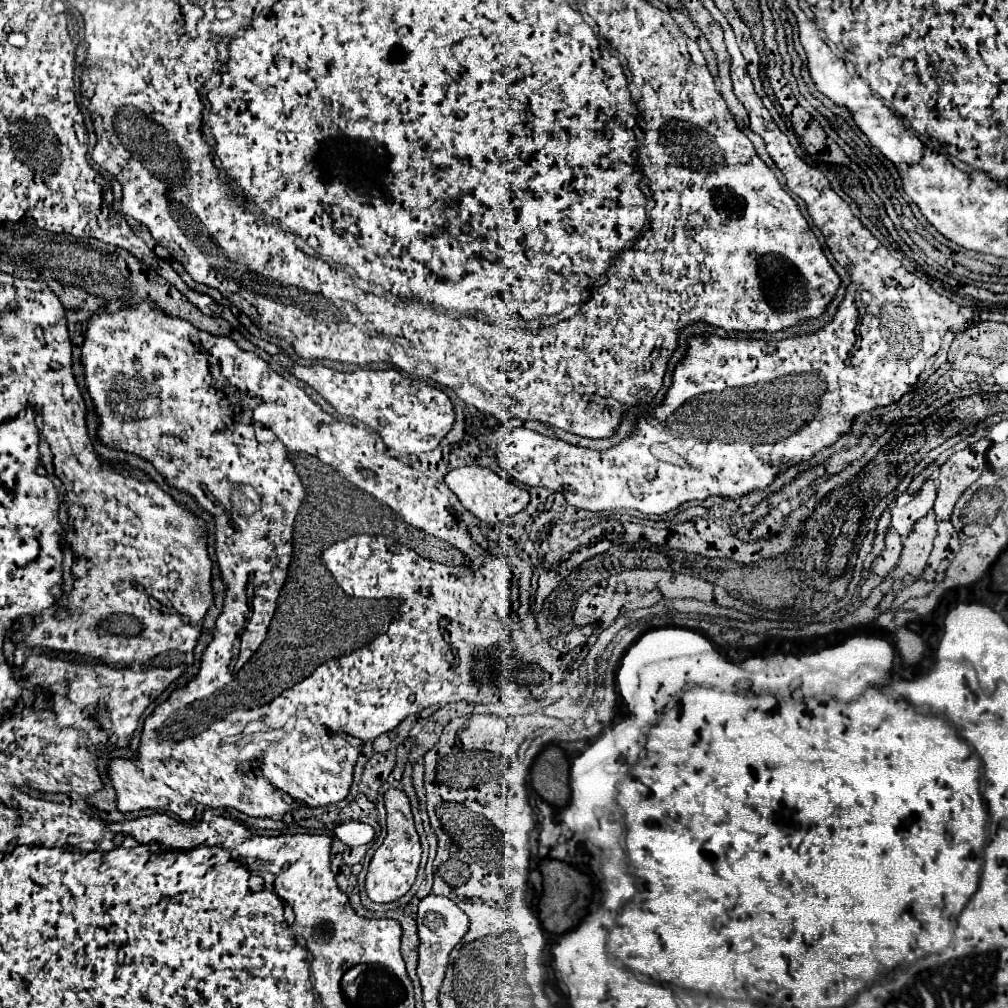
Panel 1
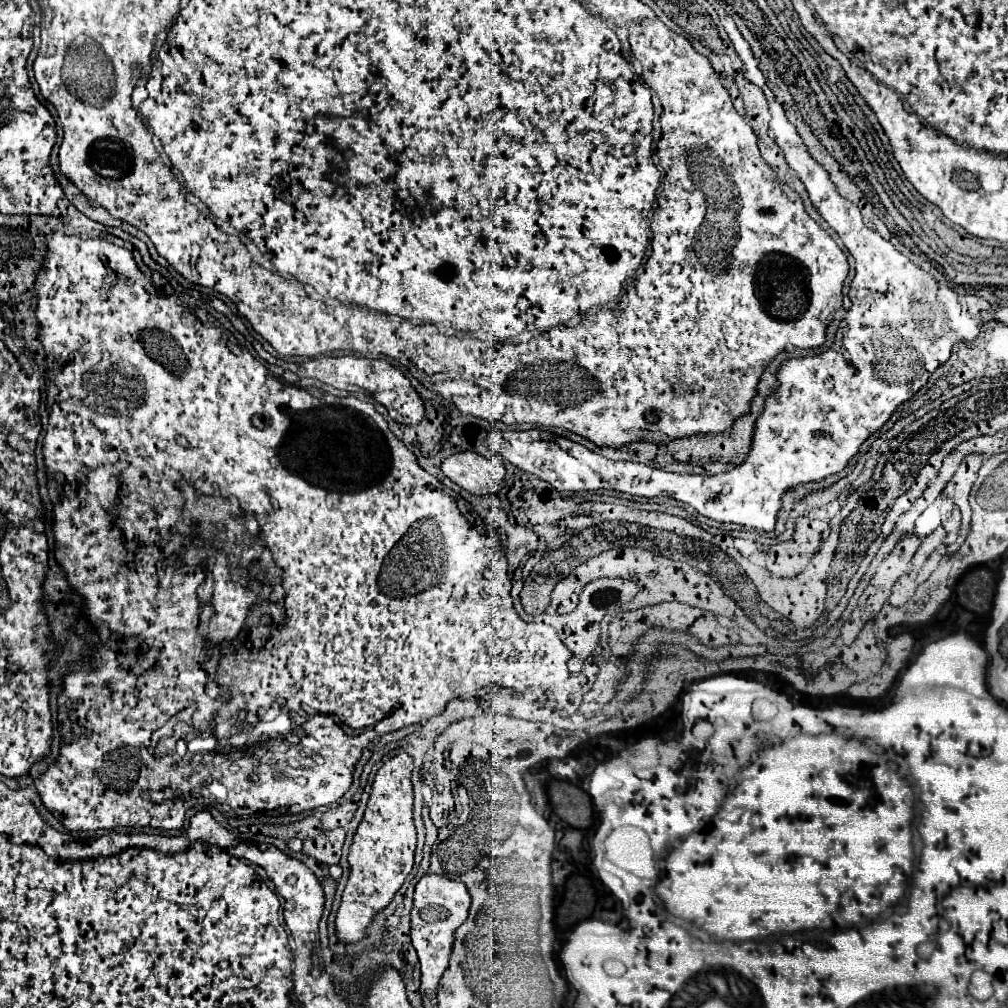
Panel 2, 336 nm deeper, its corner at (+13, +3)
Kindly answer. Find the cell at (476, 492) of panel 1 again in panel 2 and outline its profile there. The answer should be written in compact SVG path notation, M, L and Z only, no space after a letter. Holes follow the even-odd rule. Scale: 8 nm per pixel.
M473 450L445 458L441 470L449 480L477 496L497 494L505 478L505 466L499 458L481 456Z

